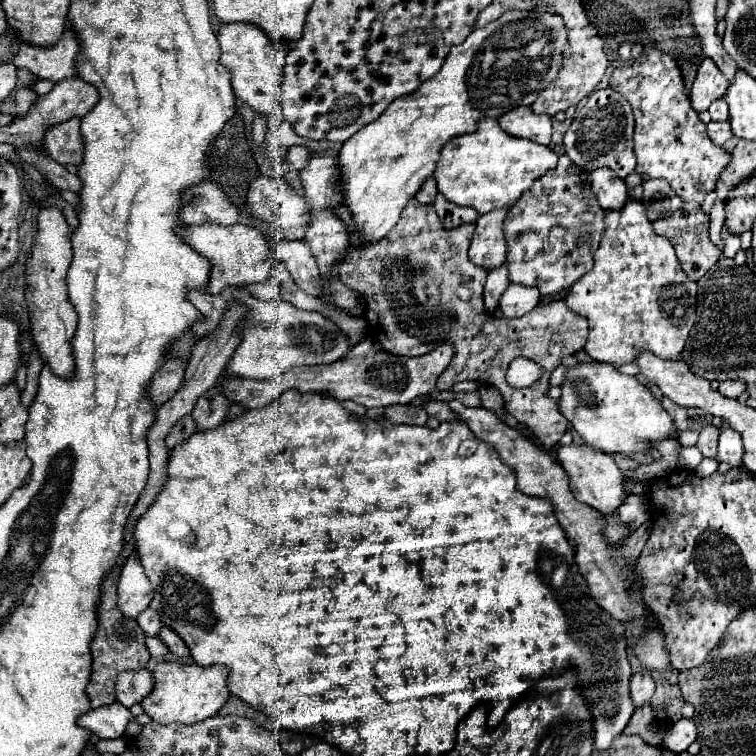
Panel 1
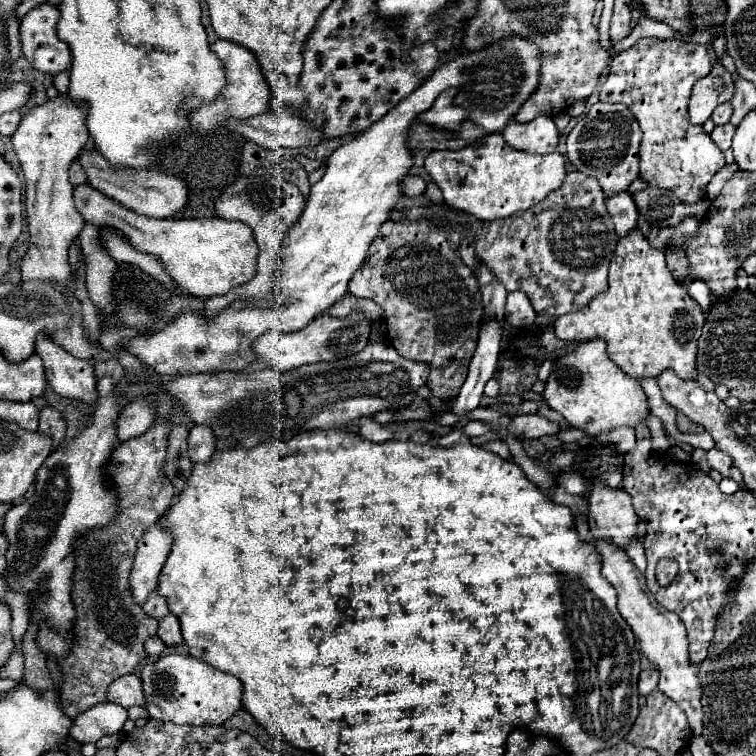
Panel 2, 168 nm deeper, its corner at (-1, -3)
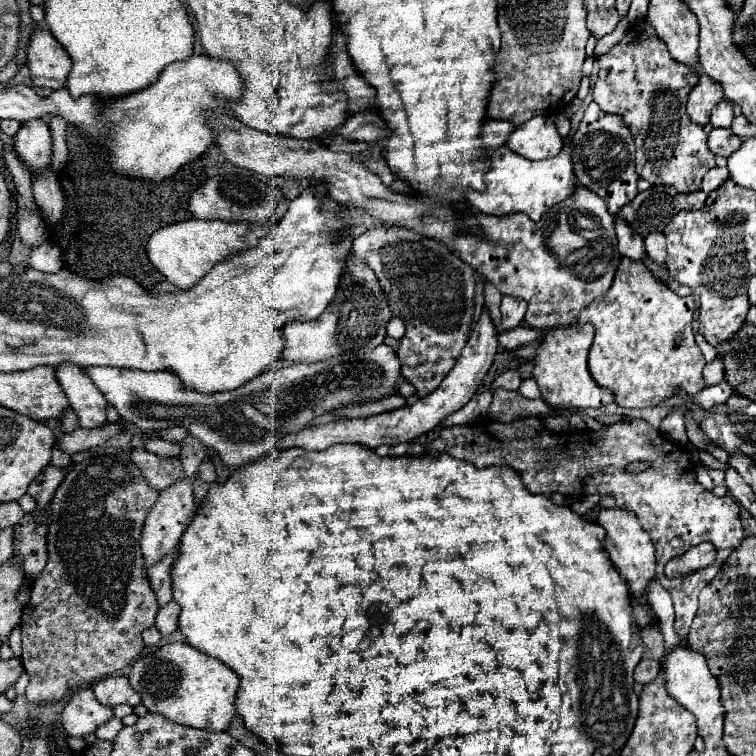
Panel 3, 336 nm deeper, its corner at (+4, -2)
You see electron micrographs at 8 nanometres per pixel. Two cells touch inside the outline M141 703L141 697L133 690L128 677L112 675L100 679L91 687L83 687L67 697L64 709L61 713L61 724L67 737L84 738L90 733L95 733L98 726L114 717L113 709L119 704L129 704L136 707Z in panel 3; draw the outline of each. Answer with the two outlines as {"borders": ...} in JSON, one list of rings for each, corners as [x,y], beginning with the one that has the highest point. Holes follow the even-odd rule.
{"borders":[[[[112,675],[95,682],[91,689],[96,700],[114,708],[119,704],[129,704],[136,707],[141,703],[141,697],[133,690],[128,677],[121,675]]],[[[83,687],[67,697],[60,721],[67,737],[84,738],[112,719],[112,710],[96,700],[91,687]]]]}

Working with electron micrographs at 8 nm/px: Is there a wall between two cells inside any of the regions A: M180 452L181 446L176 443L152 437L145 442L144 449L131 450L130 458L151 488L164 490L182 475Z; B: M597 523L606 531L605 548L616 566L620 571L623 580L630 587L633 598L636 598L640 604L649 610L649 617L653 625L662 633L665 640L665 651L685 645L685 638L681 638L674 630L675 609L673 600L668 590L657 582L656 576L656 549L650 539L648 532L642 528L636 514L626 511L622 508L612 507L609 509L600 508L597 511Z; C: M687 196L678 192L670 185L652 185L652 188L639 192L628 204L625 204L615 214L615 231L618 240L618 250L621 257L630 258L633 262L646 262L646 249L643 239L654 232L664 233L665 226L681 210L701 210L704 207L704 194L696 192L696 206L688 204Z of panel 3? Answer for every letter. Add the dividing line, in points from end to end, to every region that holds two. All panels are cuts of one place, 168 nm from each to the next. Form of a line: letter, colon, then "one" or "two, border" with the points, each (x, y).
A: two, border (144, 449), (161, 456), (178, 458)
B: two, border (654, 579), (648, 583), (646, 599), (657, 616), (658, 621), (656, 625)
C: two, border (615, 217), (621, 218), (643, 238)

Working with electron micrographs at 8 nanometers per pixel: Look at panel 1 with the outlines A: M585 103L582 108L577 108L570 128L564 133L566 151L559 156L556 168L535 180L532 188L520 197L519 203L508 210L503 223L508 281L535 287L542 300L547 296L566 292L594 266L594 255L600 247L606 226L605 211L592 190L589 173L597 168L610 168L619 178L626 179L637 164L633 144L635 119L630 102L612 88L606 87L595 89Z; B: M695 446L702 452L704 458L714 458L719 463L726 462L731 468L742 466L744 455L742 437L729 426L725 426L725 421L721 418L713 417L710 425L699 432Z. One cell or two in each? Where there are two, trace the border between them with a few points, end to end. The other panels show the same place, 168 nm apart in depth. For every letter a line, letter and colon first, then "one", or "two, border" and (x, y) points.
A: two, border (565, 152), (573, 163), (588, 173)
B: two, border (710, 425), (713, 425), (718, 430), (717, 458)

